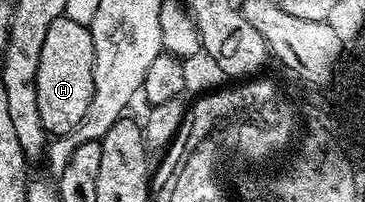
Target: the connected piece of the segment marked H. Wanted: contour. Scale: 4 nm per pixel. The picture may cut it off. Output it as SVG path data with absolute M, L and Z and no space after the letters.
M59 17L50 23L46 40L42 43L42 59L38 59L38 115L42 115L42 127L52 137L61 137L86 115L90 99L94 95L94 39L92 30L82 23L74 23L69 17Z

